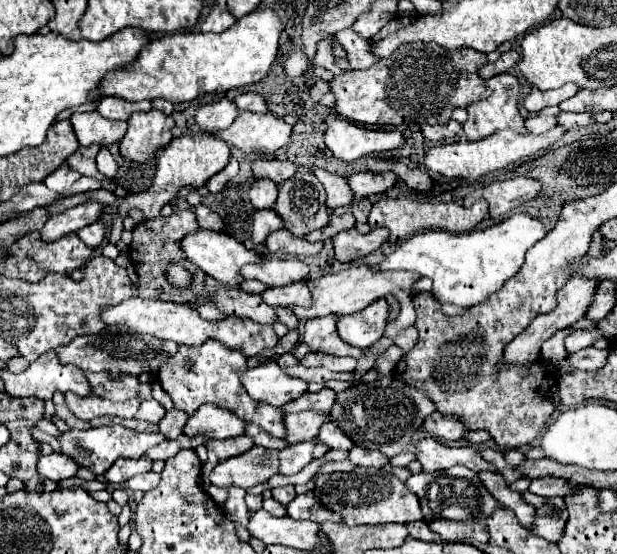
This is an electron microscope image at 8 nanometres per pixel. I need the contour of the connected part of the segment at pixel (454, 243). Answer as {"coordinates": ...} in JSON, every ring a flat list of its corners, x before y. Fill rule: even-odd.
{"coordinates":[[514,214,486,230,452,234,446,230,426,230,400,244,378,266,384,270,412,270,434,282,432,294,438,302,452,302,470,308,498,292,524,264,526,252,546,236,540,220,528,214]]}

